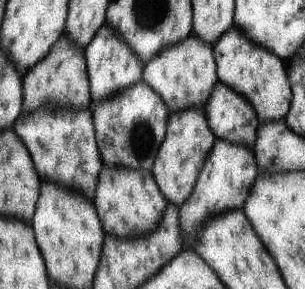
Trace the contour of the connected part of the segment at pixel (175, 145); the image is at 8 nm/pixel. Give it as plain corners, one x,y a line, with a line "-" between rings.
204,108
185,109
169,114
166,137
154,160
152,175
158,184
158,189
166,200
170,200
172,205
180,207
192,195
194,185
198,181
198,173
204,167
204,161
212,151
214,143
216,143
216,138
208,125

